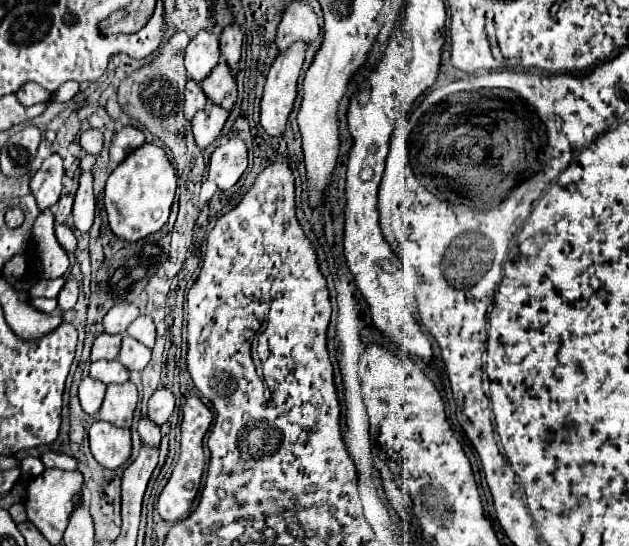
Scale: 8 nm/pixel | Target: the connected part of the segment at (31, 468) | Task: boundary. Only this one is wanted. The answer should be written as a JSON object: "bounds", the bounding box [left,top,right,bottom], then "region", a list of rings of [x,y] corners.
{"bounds":[20,457,46,477],"region":[[[26,457],[26,459],[22,461],[20,469],[22,469],[22,473],[28,475],[28,477],[38,477],[38,475],[42,475],[42,473],[46,471],[44,463],[42,463],[38,457]]]}

